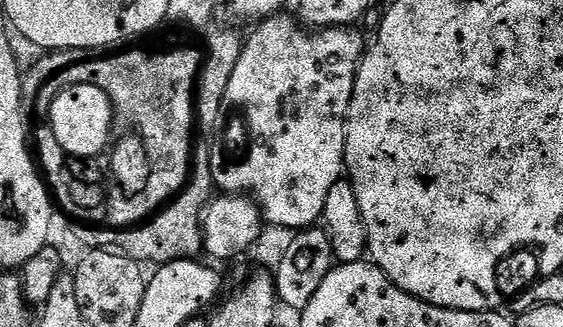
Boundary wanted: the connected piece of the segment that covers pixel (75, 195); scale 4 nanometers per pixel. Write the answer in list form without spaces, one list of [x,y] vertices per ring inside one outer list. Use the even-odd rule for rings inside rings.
[[[35,110],[35,119],[40,125],[34,128],[34,152],[38,157],[38,168],[46,181],[49,193],[55,203],[60,204],[72,216],[77,216],[80,222],[100,222],[106,216],[106,200],[104,204],[104,184],[96,172],[87,168],[83,159],[70,156],[62,146],[58,146],[58,138],[54,138],[52,125],[42,122],[47,119],[42,110]],[[101,219],[101,220],[100,220]]]

